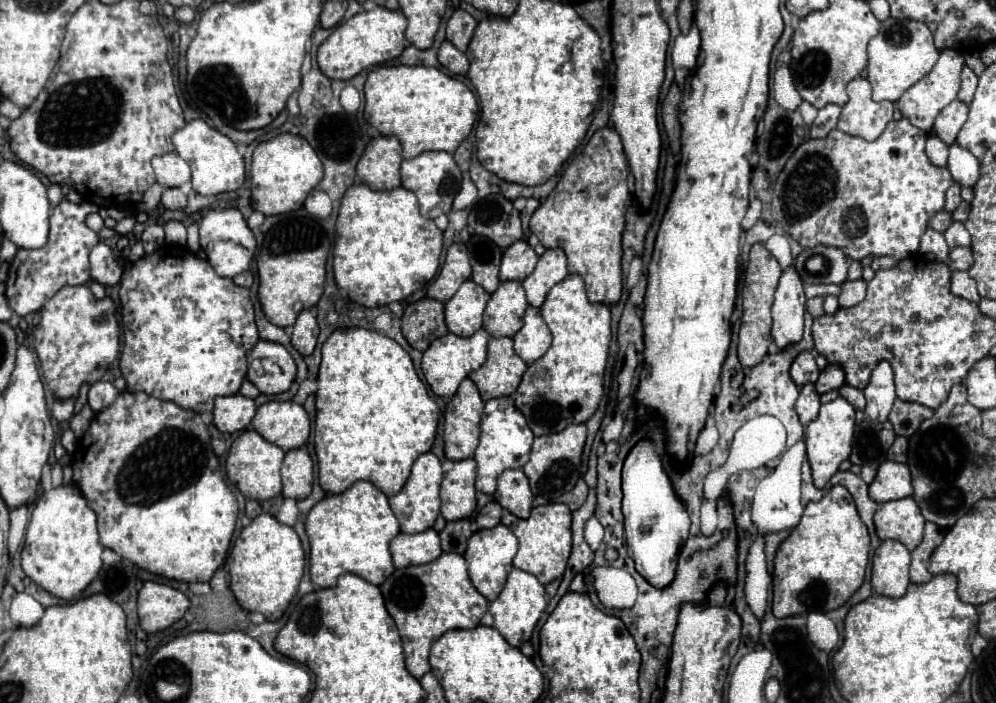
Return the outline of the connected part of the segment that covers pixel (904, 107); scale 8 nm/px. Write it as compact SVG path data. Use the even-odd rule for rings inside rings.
M942 50L940 58L936 62L936 66L932 68L932 72L928 76L924 76L922 80L918 80L914 86L910 86L902 98L896 102L896 108L920 130L930 132L936 116L942 112L942 108L946 108L950 102L956 100L958 96L958 88L960 88L960 72L964 68L964 58L958 50Z

